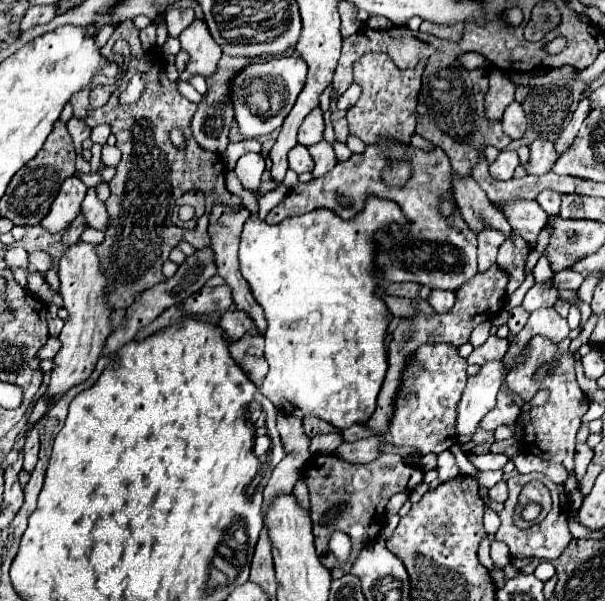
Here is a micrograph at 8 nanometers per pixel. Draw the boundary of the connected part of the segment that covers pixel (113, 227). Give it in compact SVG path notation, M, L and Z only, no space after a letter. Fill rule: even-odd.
M124 21L116 27L114 35L108 39L104 47L112 47L116 39L126 39L130 43L132 61L128 65L128 73L122 77L120 87L112 93L108 103L100 109L94 109L88 101L90 89L82 89L76 97L72 97L70 105L74 107L74 117L84 119L86 125L96 127L100 123L112 125L112 133L118 139L118 149L122 151L122 159L116 167L116 175L110 181L112 195L104 203L108 209L110 225L104 231L104 241L96 245L100 267L106 275L106 301L110 311L128 309L132 301L146 291L148 287L164 281L162 275L162 257L168 257L170 249L178 245L180 239L188 241L194 247L206 247L210 243L206 227L196 229L182 229L172 223L172 209L176 199L190 191L198 189L204 195L210 195L208 209L212 203L218 201L226 205L242 205L242 201L232 195L224 185L224 161L220 155L202 149L192 133L190 133L190 119L196 111L196 103L182 97L172 81L168 81L164 73L164 61L162 51L152 47L148 51L142 49L138 39L138 29L132 21ZM132 73L146 73L146 89L138 103L130 107L118 105L118 95L122 93L126 81ZM180 129L186 139L184 149L176 149L170 141L170 131Z

